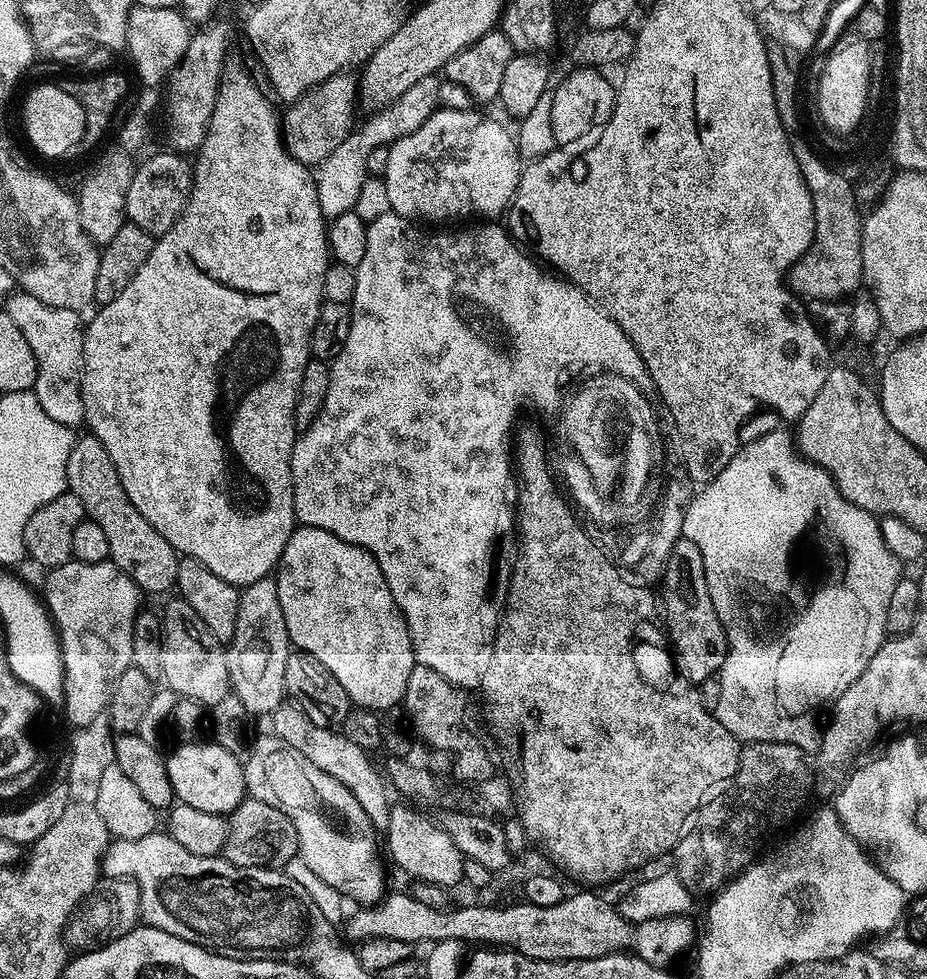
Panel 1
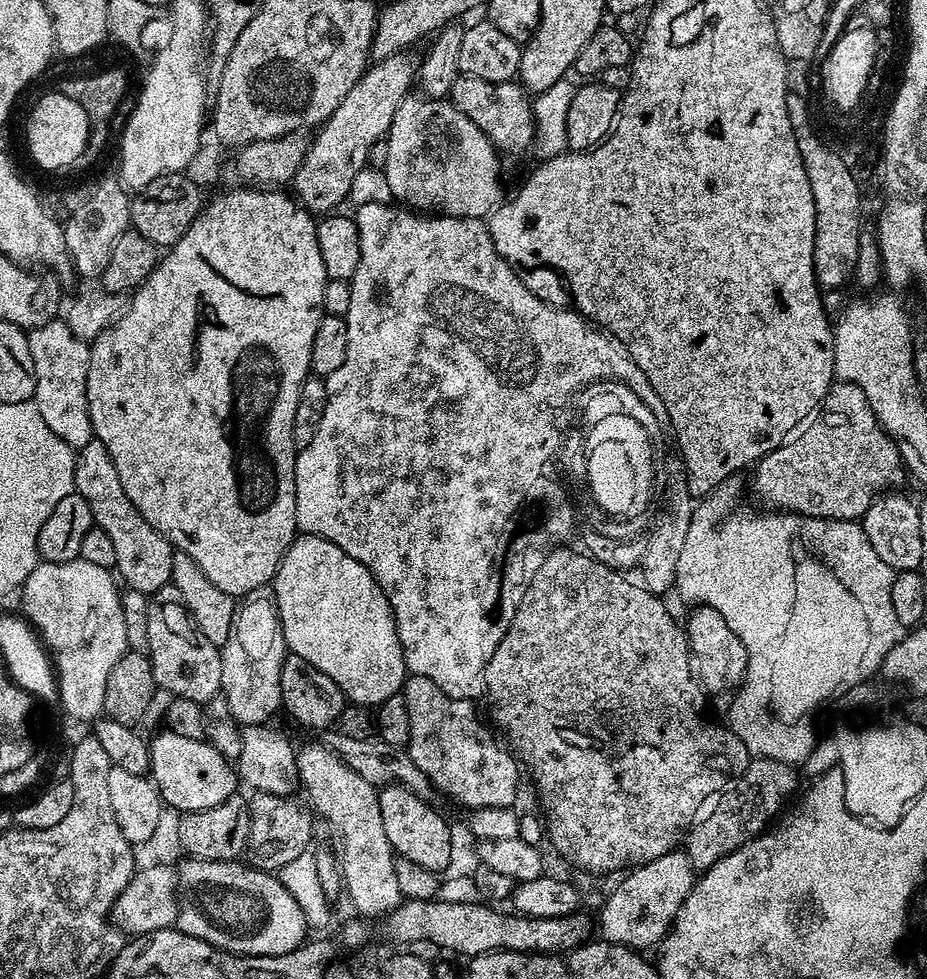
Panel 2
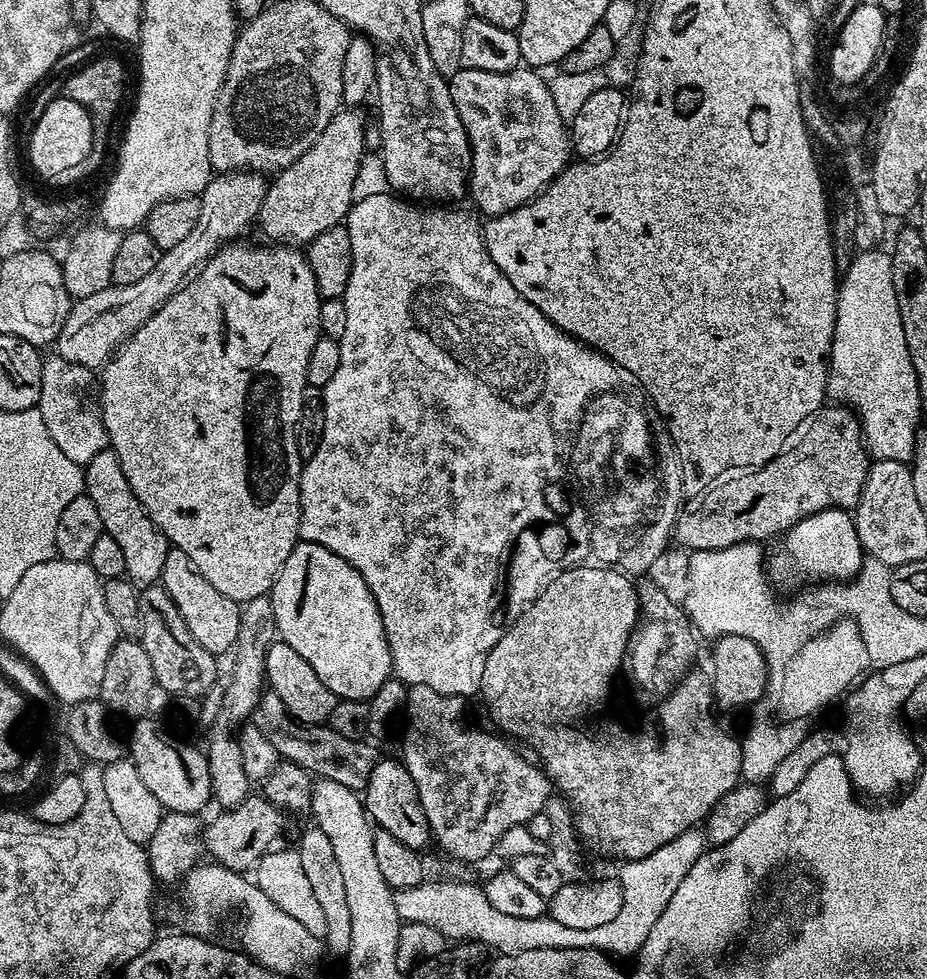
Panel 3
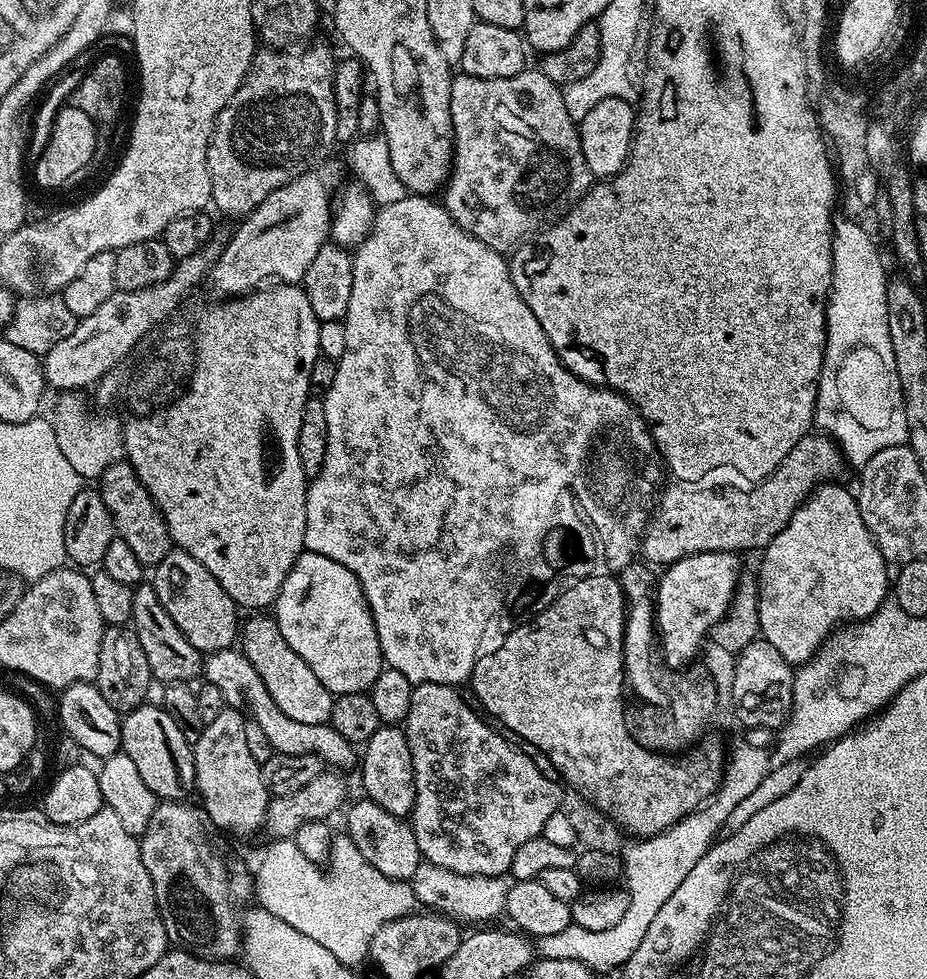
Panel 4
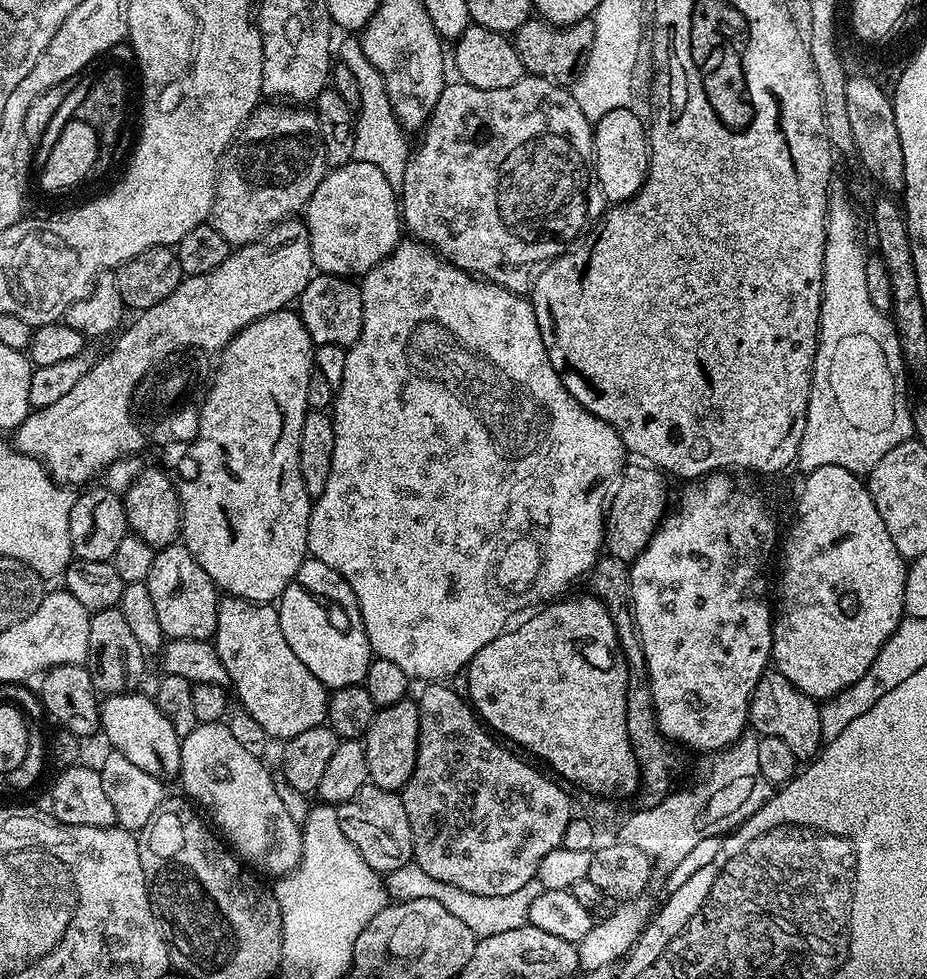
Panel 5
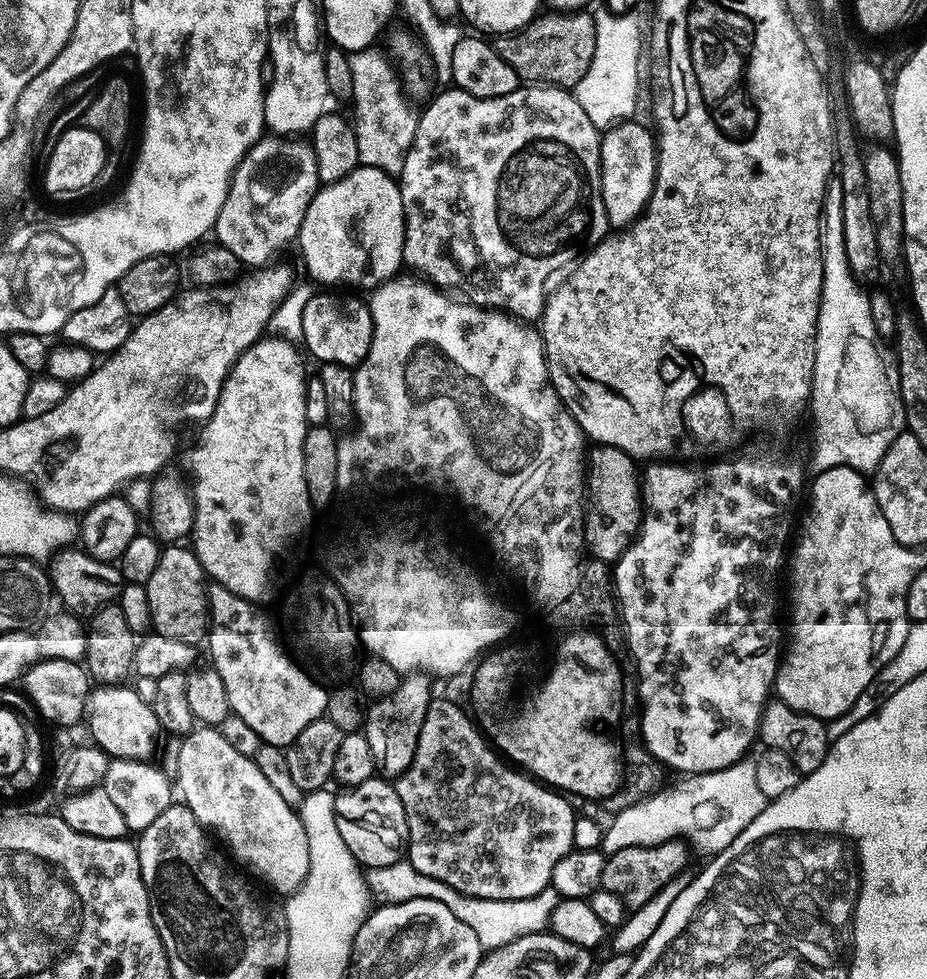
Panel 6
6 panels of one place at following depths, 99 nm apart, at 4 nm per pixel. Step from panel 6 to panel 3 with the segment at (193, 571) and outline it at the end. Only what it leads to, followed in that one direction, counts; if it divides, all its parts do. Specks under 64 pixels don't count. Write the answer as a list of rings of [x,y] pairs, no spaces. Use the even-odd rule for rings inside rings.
[[[169,547],[159,583],[163,584],[174,606],[178,606],[178,614],[182,614],[182,622],[186,622],[190,634],[194,634],[194,642],[198,642],[202,650],[220,658],[223,657],[223,652],[231,653],[235,649],[240,629],[241,605],[235,600],[226,598],[226,594],[220,593],[211,582],[206,582],[198,566],[194,566],[194,562],[186,558],[185,552]]]

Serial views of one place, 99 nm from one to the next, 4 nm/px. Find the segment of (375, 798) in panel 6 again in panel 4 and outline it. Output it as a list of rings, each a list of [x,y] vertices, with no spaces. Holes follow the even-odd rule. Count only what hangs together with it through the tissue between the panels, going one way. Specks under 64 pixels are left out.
[[[367,798],[349,807],[348,828],[346,834],[358,846],[362,858],[374,866],[374,870],[382,870],[386,878],[391,880],[411,881],[414,870],[422,863],[422,857],[418,850],[418,838],[414,838],[414,830],[407,819],[390,814],[388,810],[382,810],[375,802]]]

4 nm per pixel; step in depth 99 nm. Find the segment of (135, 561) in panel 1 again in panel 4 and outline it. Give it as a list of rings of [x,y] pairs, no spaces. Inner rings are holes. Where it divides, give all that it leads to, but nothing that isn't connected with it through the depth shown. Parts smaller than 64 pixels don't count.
[[[120,459],[111,464],[98,479],[98,491],[102,502],[110,510],[110,518],[116,527],[116,535],[122,542],[127,542],[130,550],[145,566],[155,566],[166,558],[166,554],[174,547],[172,535],[146,486],[138,478],[127,459]]]

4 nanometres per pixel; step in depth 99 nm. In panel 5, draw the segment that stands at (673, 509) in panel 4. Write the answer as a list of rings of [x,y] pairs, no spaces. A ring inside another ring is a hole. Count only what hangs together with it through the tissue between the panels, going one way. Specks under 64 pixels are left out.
[[[640,466],[644,468],[632,468],[628,473],[623,473],[624,481],[620,484],[620,489],[616,492],[616,497],[611,497],[610,507],[606,512],[606,552],[609,556],[616,556],[625,562],[631,562],[644,549],[652,536],[656,533],[656,529],[660,527],[665,519],[666,512],[664,507],[668,504],[668,484],[665,473],[660,469],[651,466]]]

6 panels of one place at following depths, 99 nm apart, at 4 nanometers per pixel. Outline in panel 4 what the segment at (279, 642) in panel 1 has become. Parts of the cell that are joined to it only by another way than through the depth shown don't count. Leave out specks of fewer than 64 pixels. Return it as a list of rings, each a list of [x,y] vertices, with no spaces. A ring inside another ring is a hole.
[[[221,708],[216,717],[205,723],[192,750],[199,803],[216,827],[228,834],[259,829],[268,813],[270,793],[260,773],[261,761],[256,760],[246,746],[245,719],[244,713],[236,708]]]

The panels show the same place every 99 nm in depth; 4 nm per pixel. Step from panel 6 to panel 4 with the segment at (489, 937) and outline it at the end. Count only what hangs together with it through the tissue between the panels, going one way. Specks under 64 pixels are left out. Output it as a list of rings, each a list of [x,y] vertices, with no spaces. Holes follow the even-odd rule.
[[[422,862],[418,870],[414,870],[411,881],[412,889],[417,901],[427,909],[437,910],[439,913],[455,918],[457,921],[464,920],[484,920],[480,922],[492,922],[504,911],[506,894],[510,887],[510,880],[507,875],[502,876],[467,876],[466,874],[454,874],[454,870],[442,870],[442,866],[434,866],[427,862]]]

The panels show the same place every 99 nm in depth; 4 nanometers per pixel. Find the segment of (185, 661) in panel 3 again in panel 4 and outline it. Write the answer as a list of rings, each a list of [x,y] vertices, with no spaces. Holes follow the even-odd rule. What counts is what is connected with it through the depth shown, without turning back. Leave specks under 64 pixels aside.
[[[141,582],[135,585],[134,610],[130,626],[136,631],[138,642],[142,642],[142,650],[146,653],[146,662],[150,662],[150,670],[154,680],[163,680],[165,684],[183,684],[195,681],[195,676],[201,675],[202,653],[194,646],[190,646],[190,642],[186,642],[182,630],[178,630],[178,626],[174,626],[173,620],[170,619],[170,614],[166,614],[166,610],[162,610],[162,602],[158,602],[151,583]]]

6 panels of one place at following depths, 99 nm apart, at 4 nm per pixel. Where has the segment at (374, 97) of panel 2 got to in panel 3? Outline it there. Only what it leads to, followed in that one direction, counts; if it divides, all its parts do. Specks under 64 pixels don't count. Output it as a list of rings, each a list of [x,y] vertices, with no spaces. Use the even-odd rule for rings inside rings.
[[[348,106],[330,118],[330,126],[318,134],[318,142],[290,166],[271,177],[266,198],[260,207],[258,225],[272,242],[307,246],[322,230],[341,223],[352,209],[354,180],[366,155],[366,119],[355,107]]]

